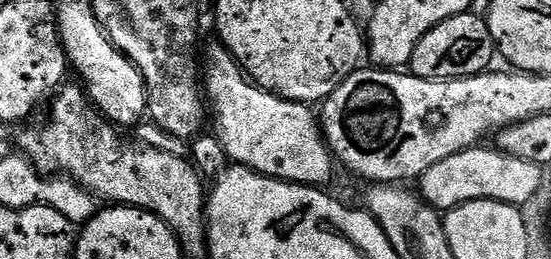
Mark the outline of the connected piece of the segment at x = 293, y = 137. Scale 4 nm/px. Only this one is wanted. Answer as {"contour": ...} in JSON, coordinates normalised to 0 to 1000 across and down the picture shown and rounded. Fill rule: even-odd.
{"contour":[[[387,158],[376,170],[374,193],[370,178],[365,197],[363,301],[370,320],[370,378],[377,398],[385,471],[388,456],[385,517],[405,564],[412,614],[434,641],[448,641],[468,672],[505,687],[510,703],[543,703],[548,718],[572,726],[590,722],[593,714],[590,703],[604,680],[606,656],[610,660],[610,625],[592,556],[592,537],[584,529],[579,444],[572,429],[568,440],[563,429],[568,421],[557,398],[532,394],[463,332],[401,158]]]}

